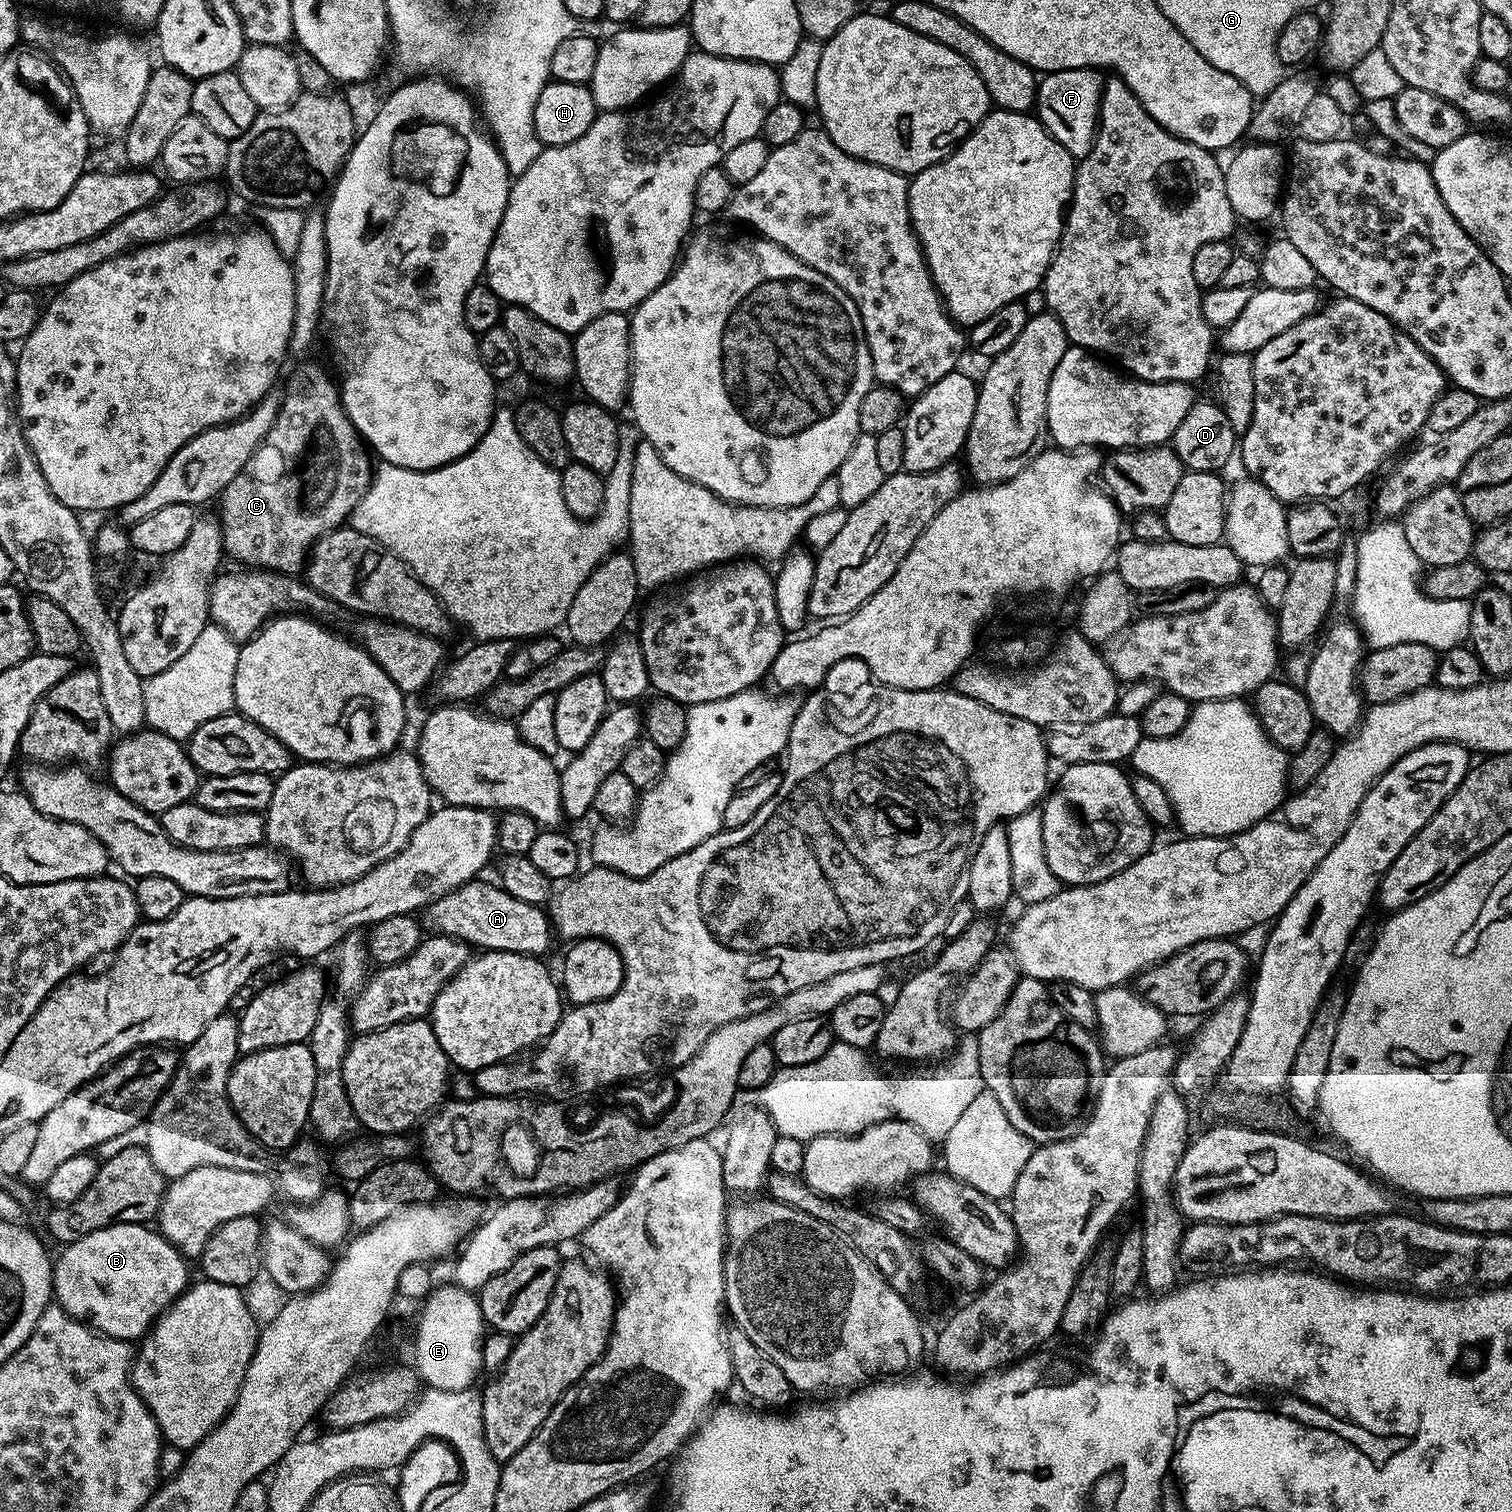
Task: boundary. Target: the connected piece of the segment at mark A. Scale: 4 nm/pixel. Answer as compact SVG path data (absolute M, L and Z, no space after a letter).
M480 878L472 880L428 905L422 916L423 923L427 927L429 924L433 933L454 936L476 950L517 952L543 957L543 952L554 941L549 913L543 907L530 902L518 902L518 898L514 898L495 883L483 884L482 881Z

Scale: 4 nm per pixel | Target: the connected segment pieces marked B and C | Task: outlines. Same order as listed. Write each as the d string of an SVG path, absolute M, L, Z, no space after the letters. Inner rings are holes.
M111 1224L108 1228L94 1230L82 1238L78 1238L72 1244L65 1244L59 1250L61 1251L60 1257L58 1255L55 1257L52 1270L52 1290L55 1303L60 1304L62 1310L66 1310L66 1314L70 1314L76 1320L80 1320L82 1323L88 1325L92 1331L98 1332L102 1336L109 1336L115 1340L136 1342L147 1336L149 1328L168 1311L169 1304L171 1304L177 1296L183 1294L184 1289L189 1287L190 1284L190 1279L188 1280L189 1261L166 1237L160 1235L155 1227L149 1226L148 1224Z
M312 366L312 394L306 396L304 408L300 406L300 416L304 418L304 422L282 422L280 428L270 426L266 438L260 443L258 450L254 450L250 462L242 466L238 478L234 478L234 482L230 482L230 486L226 486L226 490L218 497L218 519L224 551L229 557L233 556L240 566L281 574L299 573L296 571L305 567L312 545L327 532L341 527L351 517L358 499L356 460L363 458L366 445L344 413L339 391L322 392L322 386L338 390L322 367Z

